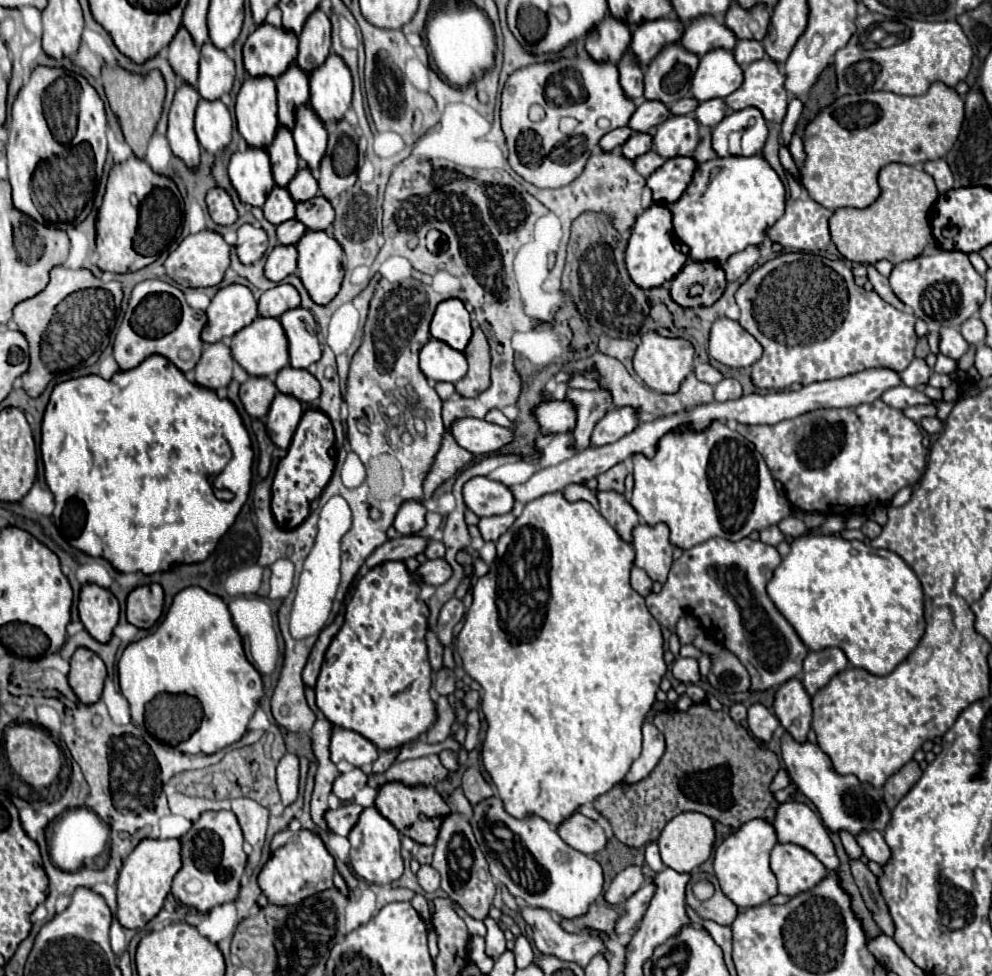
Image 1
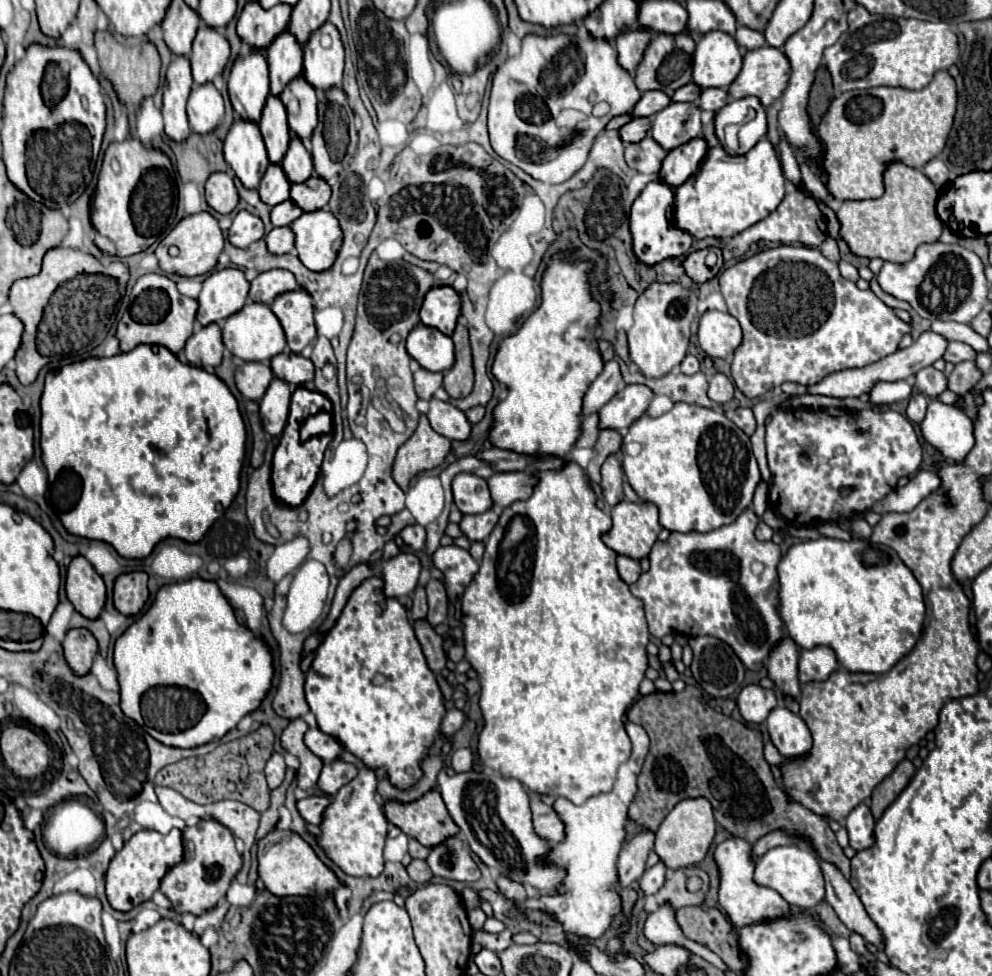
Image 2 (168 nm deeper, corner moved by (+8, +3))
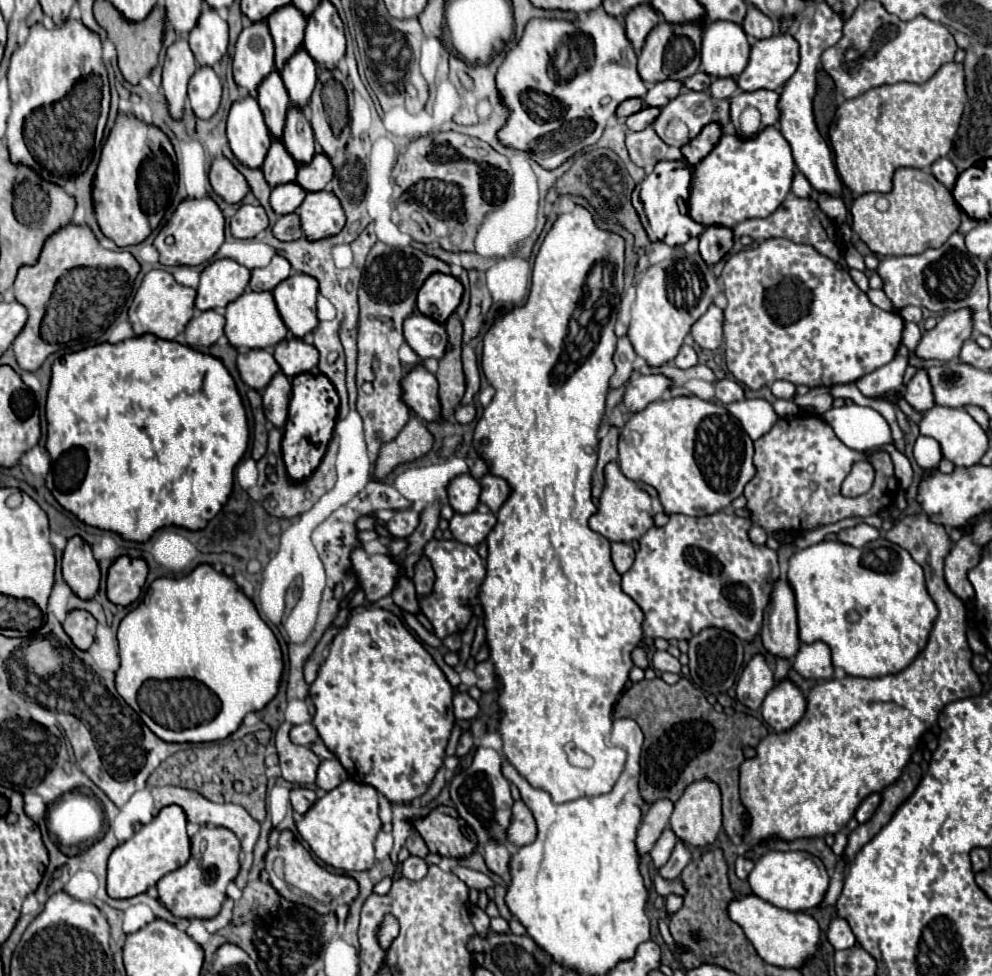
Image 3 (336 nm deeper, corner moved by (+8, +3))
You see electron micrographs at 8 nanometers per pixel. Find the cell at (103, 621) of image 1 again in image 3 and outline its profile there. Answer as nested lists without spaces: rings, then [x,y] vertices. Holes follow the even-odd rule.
[[[77,535],[67,541],[63,551],[63,577],[81,599],[93,599],[99,589],[99,565],[89,543]]]

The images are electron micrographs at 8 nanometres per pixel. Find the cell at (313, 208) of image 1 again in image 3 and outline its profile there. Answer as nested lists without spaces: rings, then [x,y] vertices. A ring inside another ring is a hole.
[[[317,153],[311,163],[299,165],[297,183],[305,191],[321,191],[333,179],[333,165],[325,153]]]

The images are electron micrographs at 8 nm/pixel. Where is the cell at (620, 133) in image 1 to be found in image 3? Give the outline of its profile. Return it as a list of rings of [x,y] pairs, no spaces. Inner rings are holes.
[[[639,97],[625,99],[625,101],[617,107],[617,117],[623,121],[623,119],[627,119],[629,115],[633,115],[633,113],[637,113],[637,111],[641,111],[641,109],[643,109],[643,99],[639,99]]]

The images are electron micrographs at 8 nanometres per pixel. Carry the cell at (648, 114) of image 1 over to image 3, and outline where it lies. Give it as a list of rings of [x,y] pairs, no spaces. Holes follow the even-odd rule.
[[[667,79],[663,83],[655,83],[649,87],[649,93],[645,97],[645,103],[649,107],[663,107],[667,105],[673,97],[679,95],[683,83],[681,81],[673,81],[673,79]]]

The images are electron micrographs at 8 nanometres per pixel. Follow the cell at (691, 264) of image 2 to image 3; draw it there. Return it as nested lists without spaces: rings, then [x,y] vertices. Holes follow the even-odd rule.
[[[711,225],[703,231],[701,235],[701,243],[699,243],[699,251],[703,255],[703,259],[711,265],[717,263],[723,253],[721,253],[721,245],[723,241],[727,245],[733,245],[733,231],[729,227],[721,227],[721,225]]]

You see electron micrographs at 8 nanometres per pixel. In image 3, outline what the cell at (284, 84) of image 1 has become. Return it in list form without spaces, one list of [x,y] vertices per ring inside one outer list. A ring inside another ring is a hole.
[[[289,3],[275,9],[267,17],[267,25],[275,41],[275,69],[281,71],[285,61],[303,45],[303,31],[307,19],[303,11],[299,11],[293,3]]]

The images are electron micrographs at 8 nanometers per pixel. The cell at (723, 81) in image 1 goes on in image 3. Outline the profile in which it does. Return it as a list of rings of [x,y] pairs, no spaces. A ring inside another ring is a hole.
[[[713,21],[703,31],[701,69],[711,77],[737,77],[749,61],[749,39],[733,21]]]

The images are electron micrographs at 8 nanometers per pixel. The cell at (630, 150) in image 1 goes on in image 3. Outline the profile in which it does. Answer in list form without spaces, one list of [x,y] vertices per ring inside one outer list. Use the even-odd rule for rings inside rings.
[[[643,107],[643,109],[637,111],[635,115],[629,115],[629,117],[625,119],[625,125],[627,125],[631,131],[641,131],[641,129],[649,127],[649,125],[657,119],[659,113],[661,113],[659,107]]]

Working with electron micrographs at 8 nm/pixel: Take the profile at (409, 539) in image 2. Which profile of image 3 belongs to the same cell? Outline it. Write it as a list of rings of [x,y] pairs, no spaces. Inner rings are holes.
[[[403,509],[403,511],[395,511],[393,519],[387,521],[387,531],[393,537],[409,537],[415,527],[419,523],[419,513],[413,509]]]

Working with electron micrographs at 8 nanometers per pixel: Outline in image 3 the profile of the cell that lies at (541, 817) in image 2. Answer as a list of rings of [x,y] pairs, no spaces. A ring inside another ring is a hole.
[[[517,799],[511,807],[511,813],[513,815],[511,815],[511,825],[507,829],[507,841],[515,847],[531,843],[531,839],[535,839],[535,819],[531,811],[521,799]]]

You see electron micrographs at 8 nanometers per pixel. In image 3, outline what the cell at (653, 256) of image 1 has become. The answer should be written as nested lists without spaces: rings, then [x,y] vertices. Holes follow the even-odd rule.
[[[685,159],[677,161],[659,161],[633,191],[633,207],[637,209],[641,223],[649,235],[651,241],[665,241],[667,245],[681,245],[687,243],[693,237],[699,237],[703,233],[703,225],[693,221],[687,213],[679,211],[679,197],[689,197],[689,187],[693,179],[693,167],[687,165]]]

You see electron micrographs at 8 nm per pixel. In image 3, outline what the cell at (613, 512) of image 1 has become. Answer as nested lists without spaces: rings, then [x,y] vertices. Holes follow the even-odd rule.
[[[611,425],[609,431],[607,431],[607,435],[599,443],[599,461],[597,461],[595,473],[601,479],[601,483],[603,483],[603,467],[609,461],[617,461],[617,439],[619,439],[619,429]]]

